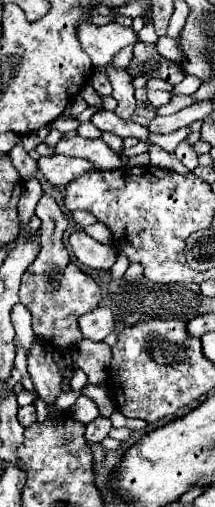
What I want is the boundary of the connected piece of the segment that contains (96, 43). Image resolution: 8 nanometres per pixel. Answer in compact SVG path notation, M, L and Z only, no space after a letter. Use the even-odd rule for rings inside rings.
M82 20L78 24L78 40L82 50L92 58L92 64L102 66L108 64L118 50L136 44L138 34L132 28L124 28L116 22L94 26L90 20Z

